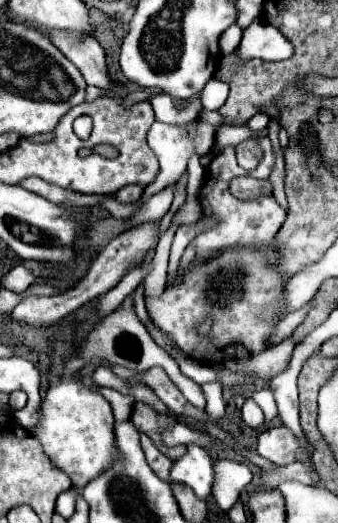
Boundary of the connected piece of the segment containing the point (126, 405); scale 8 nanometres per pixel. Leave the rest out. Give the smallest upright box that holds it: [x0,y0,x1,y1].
[97,387,135,421]

